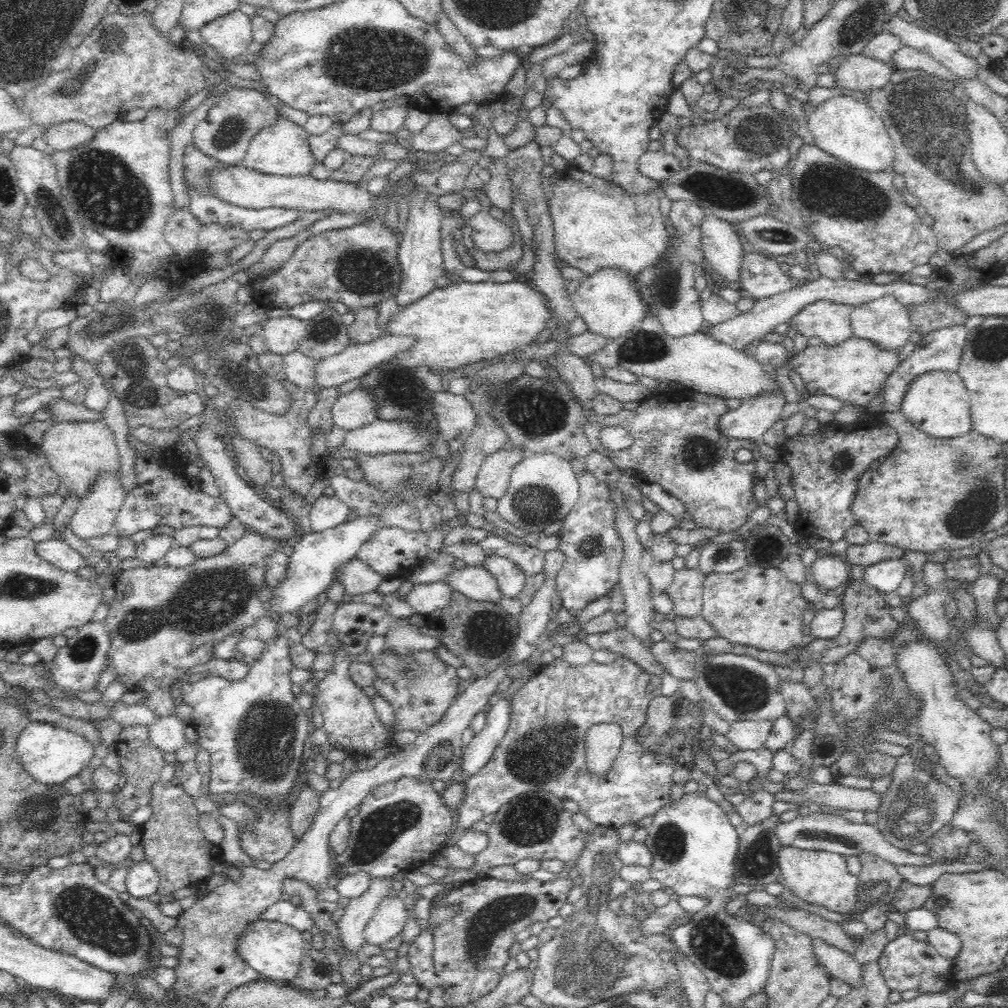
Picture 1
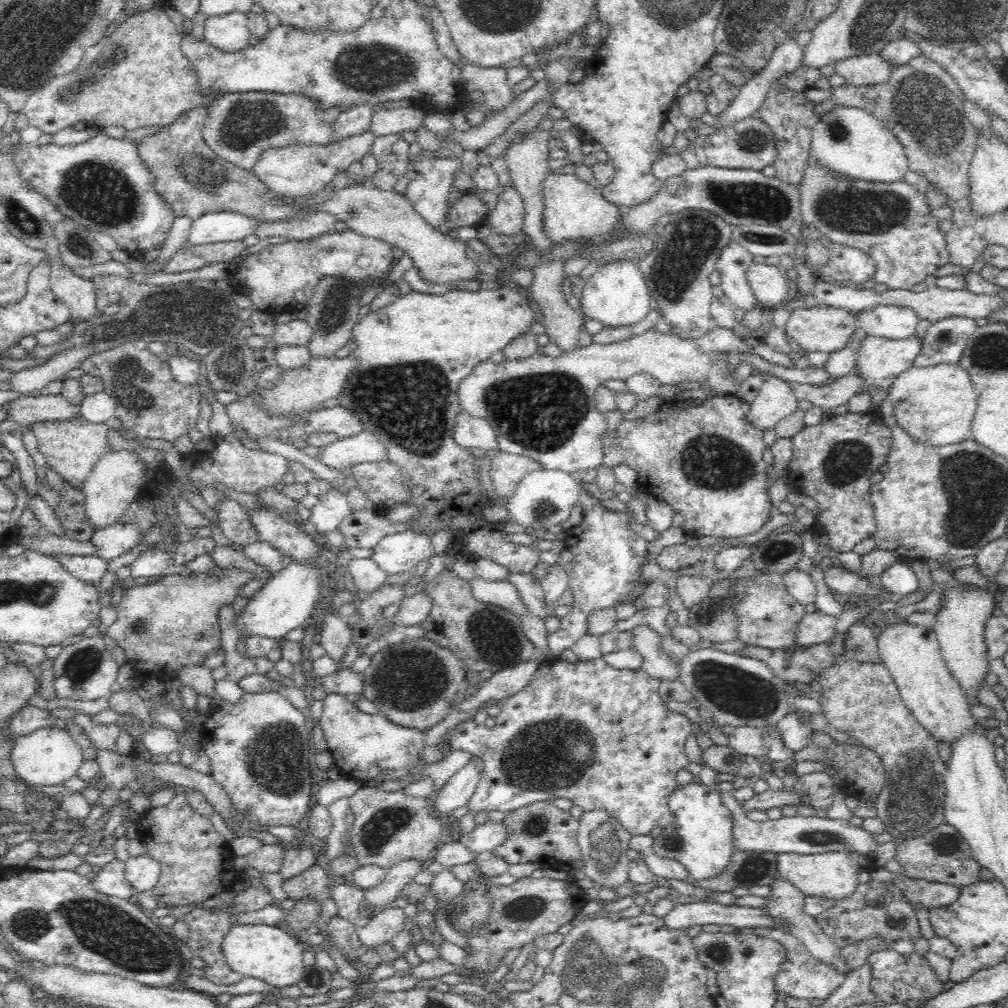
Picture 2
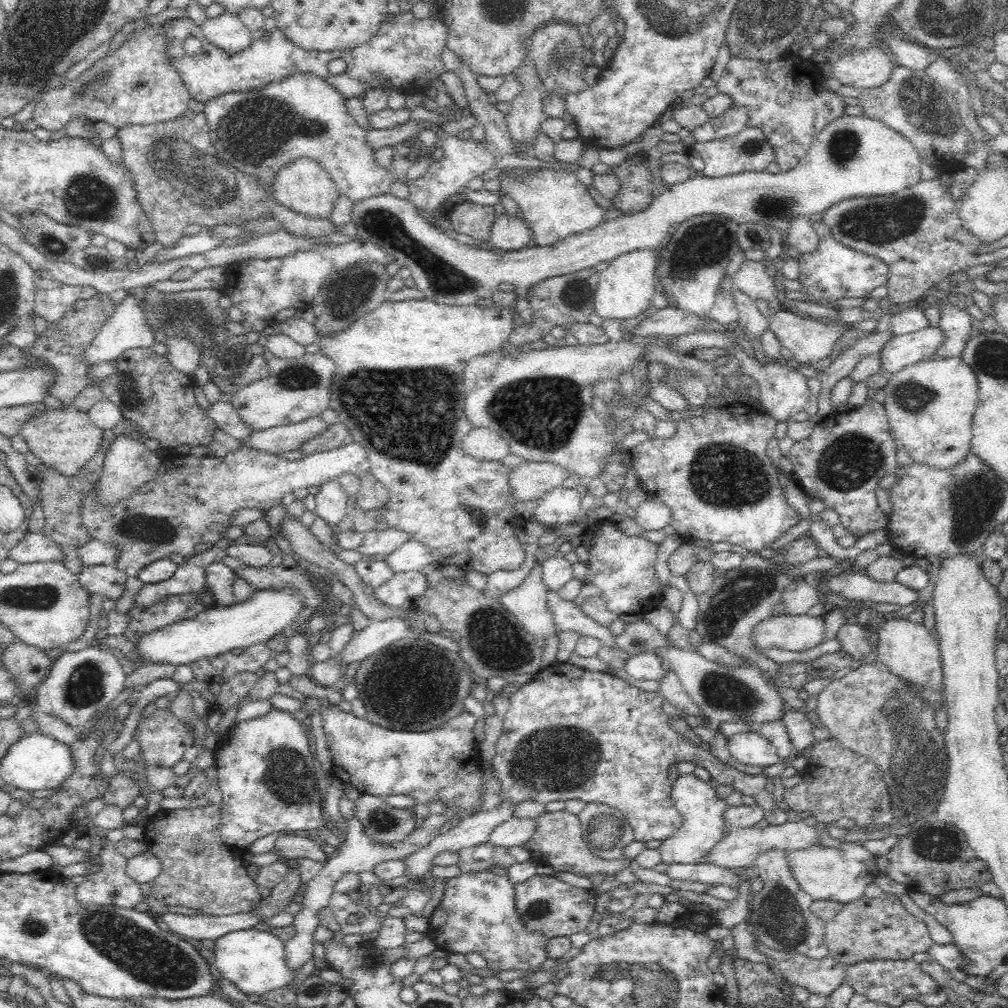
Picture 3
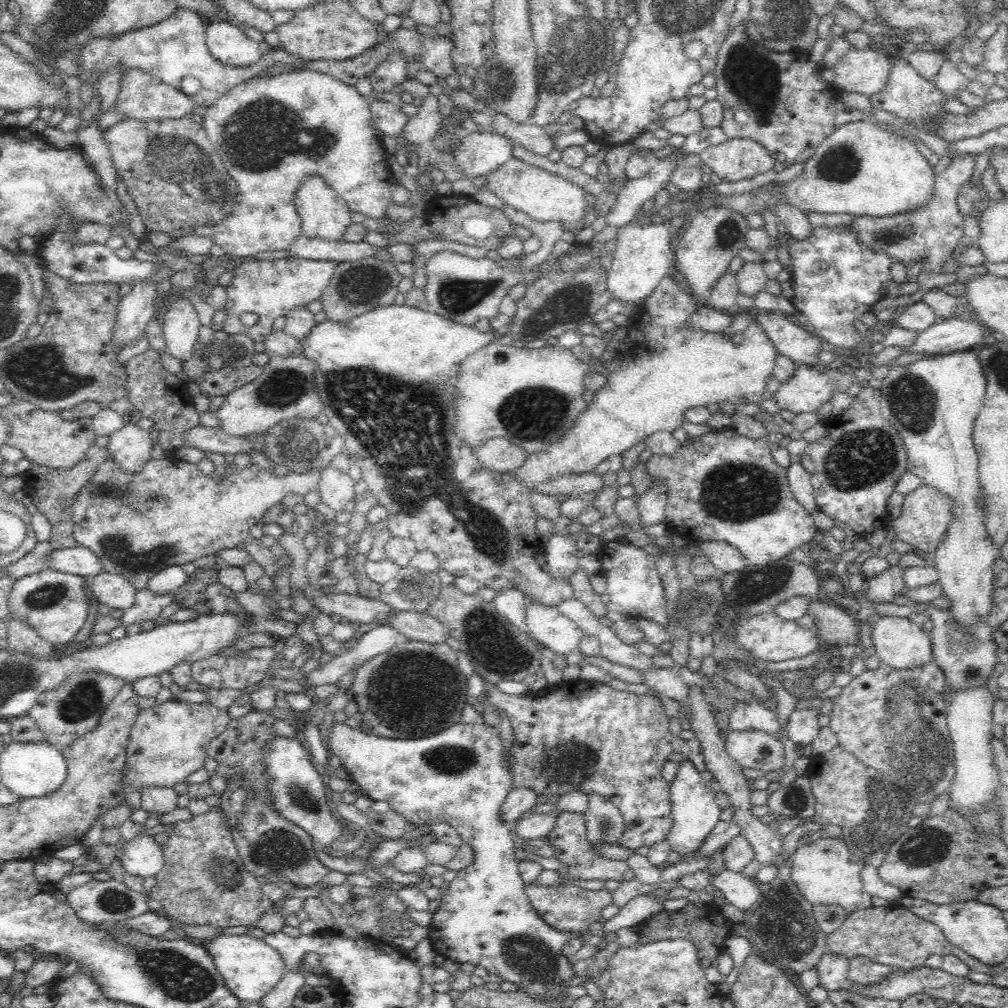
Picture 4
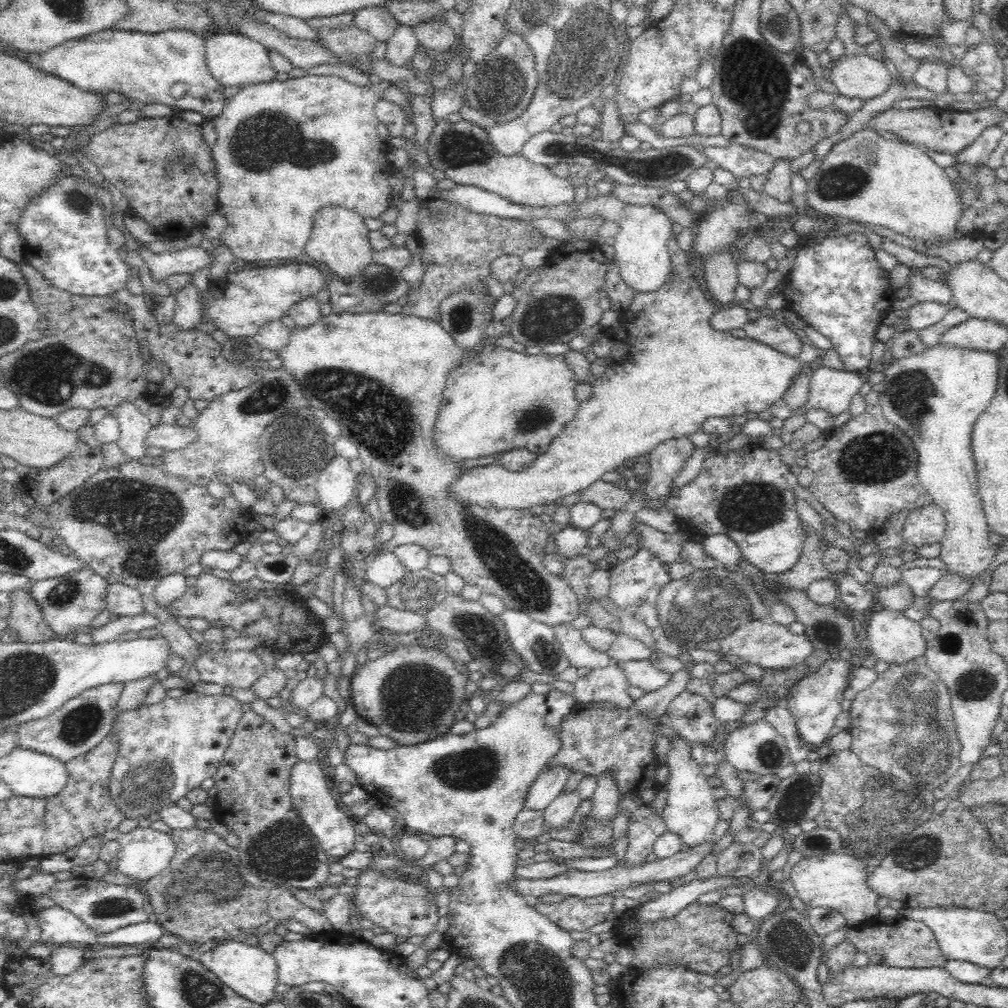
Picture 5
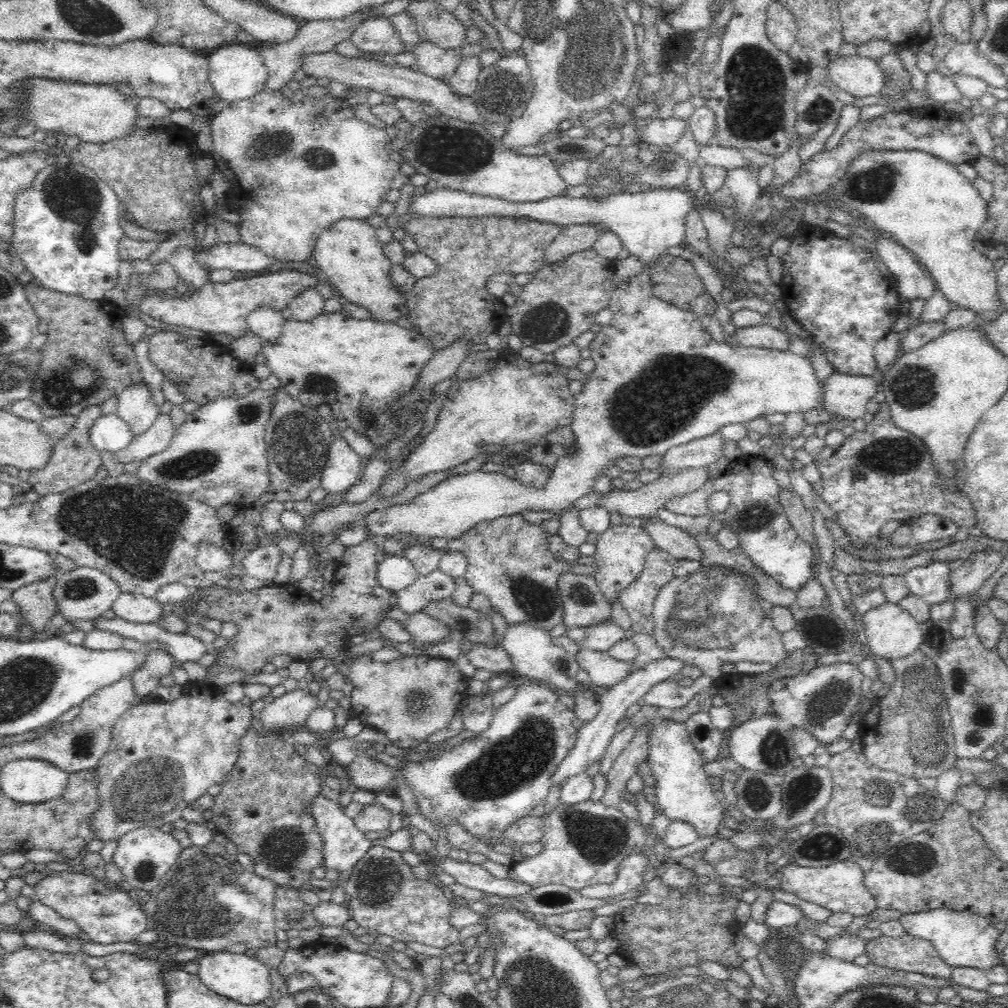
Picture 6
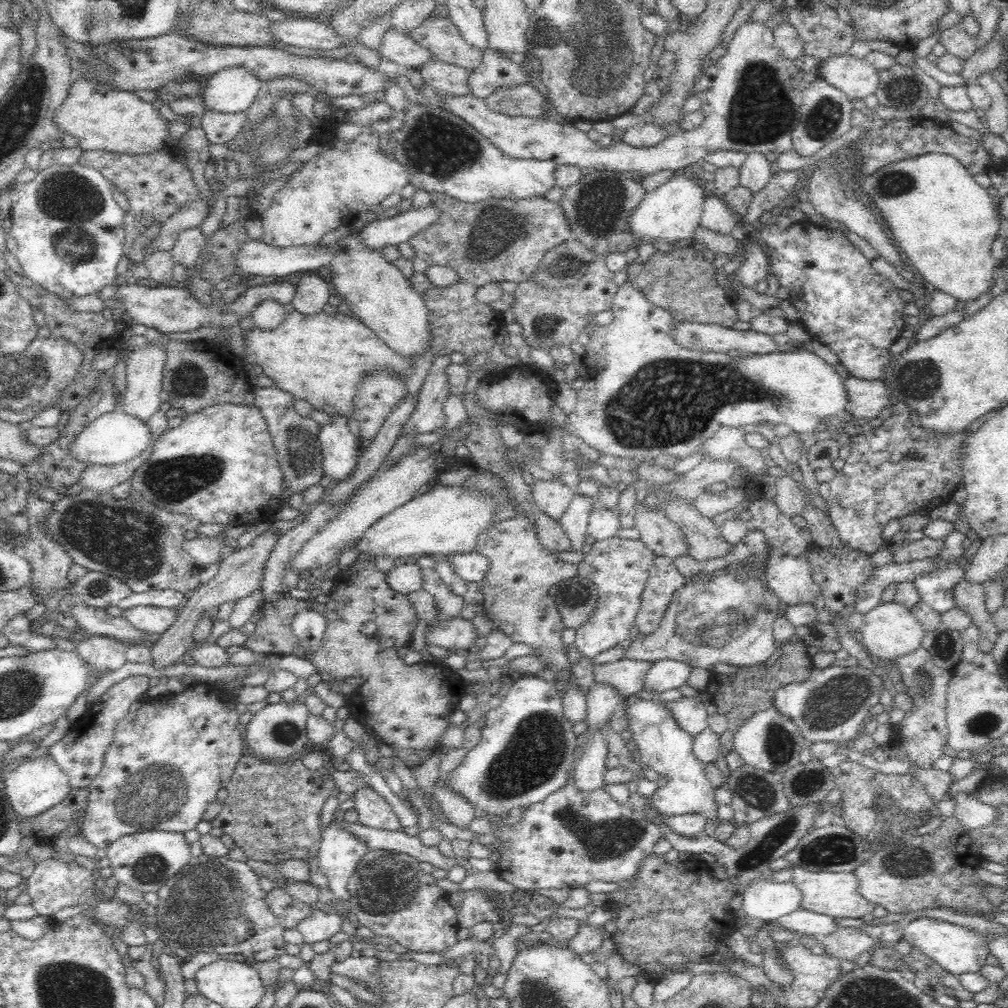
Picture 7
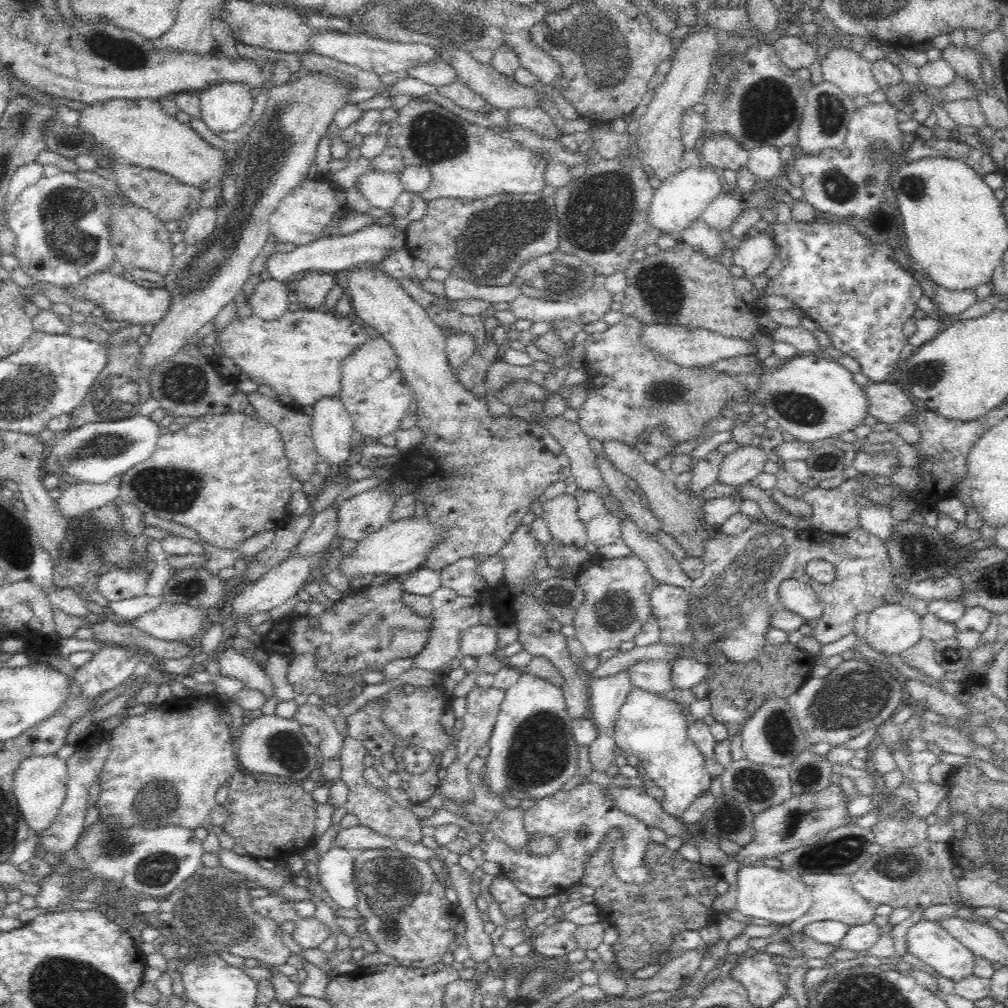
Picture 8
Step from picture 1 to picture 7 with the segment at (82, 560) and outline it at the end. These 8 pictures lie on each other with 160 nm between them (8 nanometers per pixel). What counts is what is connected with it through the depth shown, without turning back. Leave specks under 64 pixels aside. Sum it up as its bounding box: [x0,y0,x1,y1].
[122,606,178,636]

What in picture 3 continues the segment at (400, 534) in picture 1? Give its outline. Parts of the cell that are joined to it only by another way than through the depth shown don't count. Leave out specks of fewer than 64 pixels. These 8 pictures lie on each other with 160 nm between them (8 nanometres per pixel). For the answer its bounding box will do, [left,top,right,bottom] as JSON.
[384,539,433,573]

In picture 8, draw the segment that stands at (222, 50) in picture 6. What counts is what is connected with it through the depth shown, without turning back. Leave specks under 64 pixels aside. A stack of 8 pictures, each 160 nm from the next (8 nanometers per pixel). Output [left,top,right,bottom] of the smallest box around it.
[199,82,252,135]

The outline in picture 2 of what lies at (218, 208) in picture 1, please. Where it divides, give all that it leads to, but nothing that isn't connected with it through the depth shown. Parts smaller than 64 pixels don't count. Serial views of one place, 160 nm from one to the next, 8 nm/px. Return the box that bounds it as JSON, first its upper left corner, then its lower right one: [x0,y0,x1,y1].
[188,212,261,246]

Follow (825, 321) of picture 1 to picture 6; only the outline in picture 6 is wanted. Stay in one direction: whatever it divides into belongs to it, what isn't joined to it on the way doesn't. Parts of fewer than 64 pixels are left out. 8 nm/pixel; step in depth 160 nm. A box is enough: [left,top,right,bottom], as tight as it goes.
[727,324,790,351]

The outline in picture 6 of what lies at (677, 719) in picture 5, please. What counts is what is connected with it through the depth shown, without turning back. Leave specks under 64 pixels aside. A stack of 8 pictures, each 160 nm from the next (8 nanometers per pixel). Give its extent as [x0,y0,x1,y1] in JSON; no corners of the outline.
[686,712,725,764]

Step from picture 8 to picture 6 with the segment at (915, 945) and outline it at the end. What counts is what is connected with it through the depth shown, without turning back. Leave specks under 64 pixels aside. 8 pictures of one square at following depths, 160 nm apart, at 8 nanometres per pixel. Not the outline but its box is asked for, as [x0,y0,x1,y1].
[899,909,1001,971]

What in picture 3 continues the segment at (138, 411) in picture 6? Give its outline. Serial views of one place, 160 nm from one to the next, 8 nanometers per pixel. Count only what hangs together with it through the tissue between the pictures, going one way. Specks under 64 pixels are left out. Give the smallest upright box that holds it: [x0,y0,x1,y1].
[97,432,162,506]

